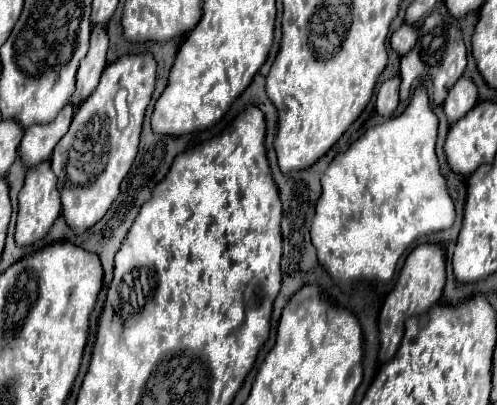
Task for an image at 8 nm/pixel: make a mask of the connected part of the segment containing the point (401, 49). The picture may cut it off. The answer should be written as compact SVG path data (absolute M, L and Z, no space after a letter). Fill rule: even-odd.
M403 24L403 26L391 36L391 48L393 48L399 56L403 56L405 52L409 52L415 42L417 42L417 30L415 30L415 26L409 26L409 24Z

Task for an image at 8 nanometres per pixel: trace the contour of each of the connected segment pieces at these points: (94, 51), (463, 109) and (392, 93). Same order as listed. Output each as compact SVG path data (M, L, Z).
M93 28L91 40L89 40L89 50L87 50L85 58L81 60L81 66L77 72L77 86L75 86L75 94L71 100L75 106L79 106L83 100L87 100L91 96L91 92L97 88L101 72L107 66L107 60L105 60L107 44L109 44L107 30Z
M467 74L461 76L461 80L457 80L457 84L449 90L449 96L443 104L449 124L455 124L459 118L463 118L477 104L477 98L477 86L473 80Z
M395 76L379 86L377 102L375 102L375 110L379 116L391 116L391 112L395 112L399 104L399 84L401 84L401 78Z

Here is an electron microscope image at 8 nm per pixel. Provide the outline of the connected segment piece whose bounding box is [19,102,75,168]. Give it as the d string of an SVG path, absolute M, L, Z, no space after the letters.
M69 102L53 122L33 124L25 130L25 136L19 144L19 154L29 168L37 166L39 162L47 160L53 154L53 148L69 130L73 112L75 112L75 106Z

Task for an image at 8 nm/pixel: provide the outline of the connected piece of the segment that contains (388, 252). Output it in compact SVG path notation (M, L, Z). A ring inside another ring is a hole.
M417 88L403 114L369 128L325 170L311 242L319 262L343 288L355 280L389 282L397 260L417 238L451 228L455 204L435 154L437 128L427 88Z

